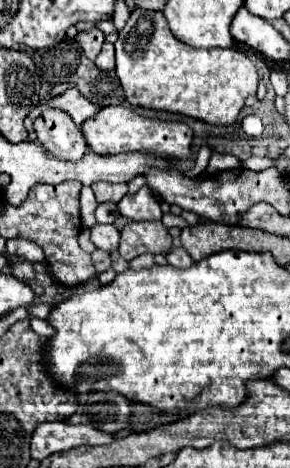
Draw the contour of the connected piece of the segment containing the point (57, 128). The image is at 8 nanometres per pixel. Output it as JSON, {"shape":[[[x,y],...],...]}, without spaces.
{"shape":[[[47,109],[41,119],[37,119],[35,133],[37,141],[59,159],[79,161],[87,151],[81,129],[71,119],[67,119],[63,111]]]}

